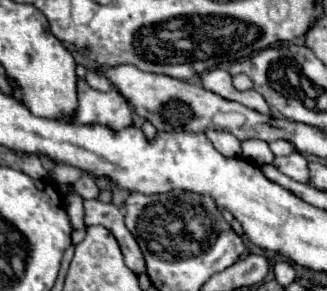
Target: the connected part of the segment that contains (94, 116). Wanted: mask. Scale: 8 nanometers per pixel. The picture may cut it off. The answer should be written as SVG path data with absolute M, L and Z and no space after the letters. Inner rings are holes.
M78 80L78 110L76 124L104 124L114 132L132 126L132 110L126 98L118 90L98 92L84 80Z

